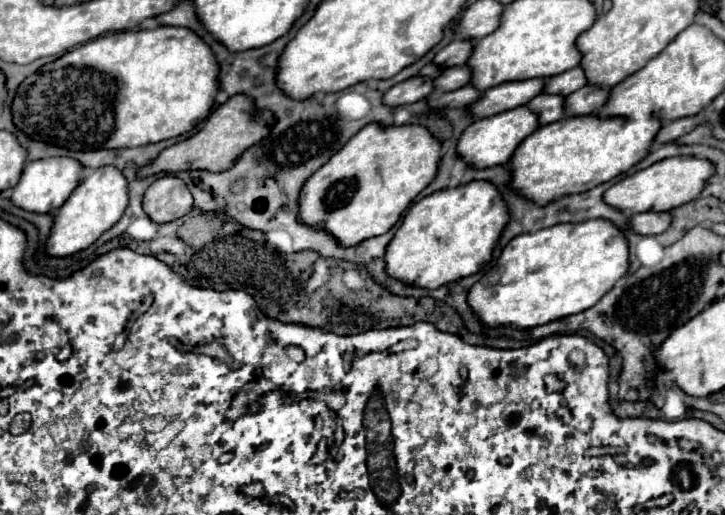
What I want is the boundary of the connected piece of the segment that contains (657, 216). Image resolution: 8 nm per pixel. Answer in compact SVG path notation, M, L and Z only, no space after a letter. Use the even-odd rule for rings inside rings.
M642 212L642 214L634 214L630 218L630 228L636 234L660 234L668 228L670 224L670 214L668 212Z

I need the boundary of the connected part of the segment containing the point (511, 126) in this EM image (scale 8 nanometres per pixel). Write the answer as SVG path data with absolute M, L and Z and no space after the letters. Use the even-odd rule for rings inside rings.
M520 106L520 108L514 108L514 110L506 110L506 112L500 112L496 116L490 116L490 118L480 118L480 120L474 120L464 132L462 136L458 138L458 146L456 146L456 152L458 152L458 158L462 158L462 162L466 162L470 168L490 168L490 166L498 166L498 164L506 164L512 156L512 152L516 150L516 146L528 136L532 134L534 130L538 128L536 124L536 116Z

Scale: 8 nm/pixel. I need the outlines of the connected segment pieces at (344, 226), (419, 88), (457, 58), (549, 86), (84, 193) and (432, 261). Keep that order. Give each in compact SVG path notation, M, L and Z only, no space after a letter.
M368 124L356 136L352 136L322 168L318 168L306 180L306 184L302 186L302 192L298 196L298 222L300 224L306 224L308 228L314 228L316 232L320 232L320 230L330 232L334 236L334 240L338 240L338 244L346 244L346 248L350 248L354 244L360 244L362 240L368 240L368 238L386 234L398 222L400 214L408 208L408 204L418 196L418 192L424 190L432 182L432 178L436 176L436 170L438 170L438 160L440 160L440 142L436 138L432 138L426 128L422 128L422 126L388 126L388 128L382 128L380 124Z
M410 78L410 80L404 80L404 82L396 84L394 88L390 88L384 94L382 102L388 108L408 106L408 104L414 104L414 102L426 98L430 92L432 92L432 80L430 78Z
M454 40L448 46L444 46L436 56L434 56L434 64L436 66L444 66L444 68L452 68L452 66L464 66L468 56L472 52L472 42L466 40Z
M580 66L572 68L572 70L566 70L558 76L552 76L546 80L544 84L544 92L546 94L560 94L560 96L568 96L572 92L576 92L578 88L586 86L586 76L582 72Z
M114 166L86 168L82 172L76 190L52 214L54 222L44 252L52 258L66 258L66 256L74 256L78 250L90 248L106 230L110 230L120 220L126 204L128 204L128 184L118 168Z
M474 180L464 186L434 192L414 202L408 208L402 220L402 226L394 234L394 240L390 240L390 244L386 246L386 274L394 280L402 280L408 286L428 288L428 290L434 290L448 282L476 274L490 260L492 250L506 222L508 222L508 208L504 200L500 198L498 190L490 182Z

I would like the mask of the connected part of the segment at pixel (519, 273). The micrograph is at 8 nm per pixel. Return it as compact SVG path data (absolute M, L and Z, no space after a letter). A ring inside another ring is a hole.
M602 218L582 224L556 224L512 238L492 270L500 272L500 282L496 286L484 286L484 282L472 286L466 298L468 306L484 326L526 330L594 306L626 274L628 244L624 234Z

